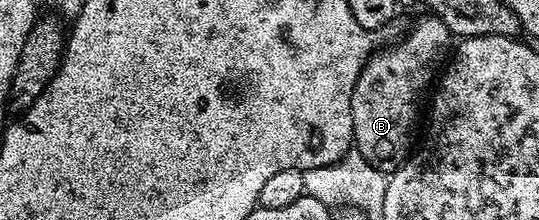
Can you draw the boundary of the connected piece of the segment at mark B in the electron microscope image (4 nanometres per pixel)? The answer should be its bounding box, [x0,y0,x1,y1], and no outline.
[350,17,450,172]

